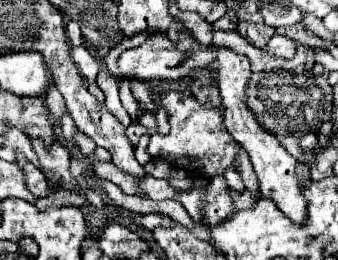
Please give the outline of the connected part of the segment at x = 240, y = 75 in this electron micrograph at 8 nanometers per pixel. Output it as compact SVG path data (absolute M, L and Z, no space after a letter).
M218 48L218 70L216 70L216 82L220 88L220 96L222 96L222 104L224 104L224 126L230 132L230 136L242 146L246 148L246 152L250 154L254 172L258 176L260 182L260 192L264 198L272 198L276 202L276 206L288 216L292 218L292 222L304 222L304 210L306 210L306 202L304 196L300 194L300 182L304 178L308 178L311 162L296 162L286 150L284 146L276 140L274 134L266 132L258 120L254 118L254 114L250 112L250 108L246 106L248 100L248 82L252 76L250 70L250 62L246 56L240 56L236 52L232 52L230 48Z

